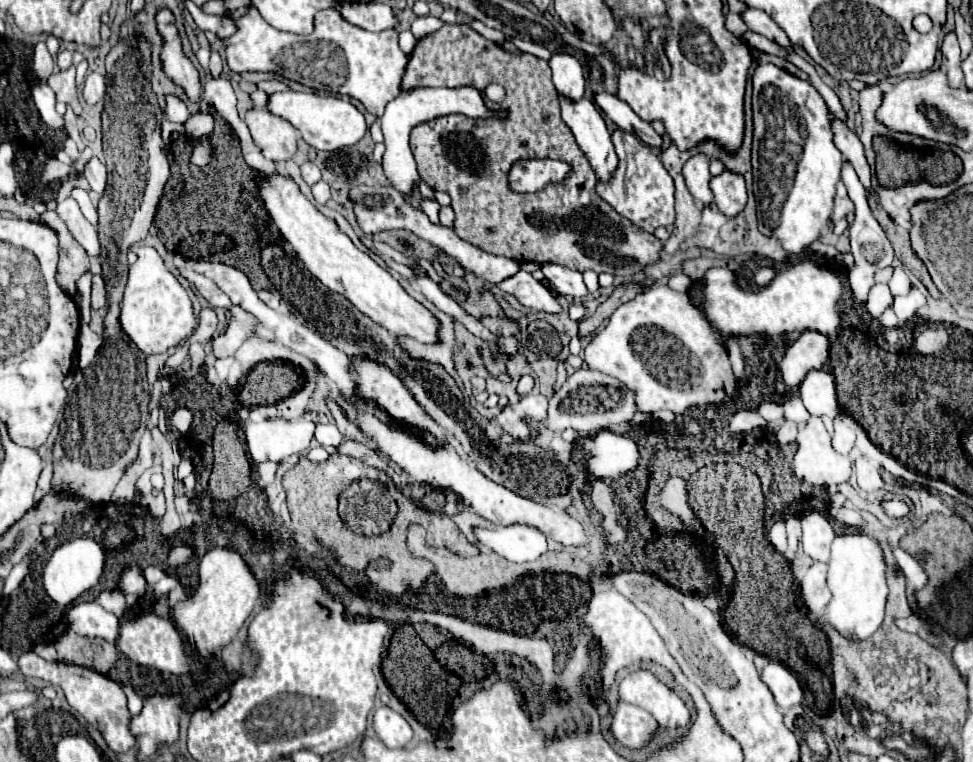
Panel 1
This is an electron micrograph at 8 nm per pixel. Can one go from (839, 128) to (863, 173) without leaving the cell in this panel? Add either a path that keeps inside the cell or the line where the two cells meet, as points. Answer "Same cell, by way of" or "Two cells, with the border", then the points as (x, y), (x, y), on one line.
Same cell, by way of (845, 144)

